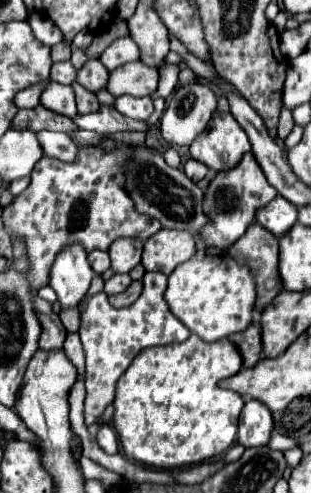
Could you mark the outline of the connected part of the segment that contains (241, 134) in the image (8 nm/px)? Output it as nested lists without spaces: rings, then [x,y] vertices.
[[[215,113],[209,129],[199,135],[191,147],[191,157],[213,171],[227,171],[237,167],[241,157],[251,151],[251,143],[243,127],[231,113]]]

